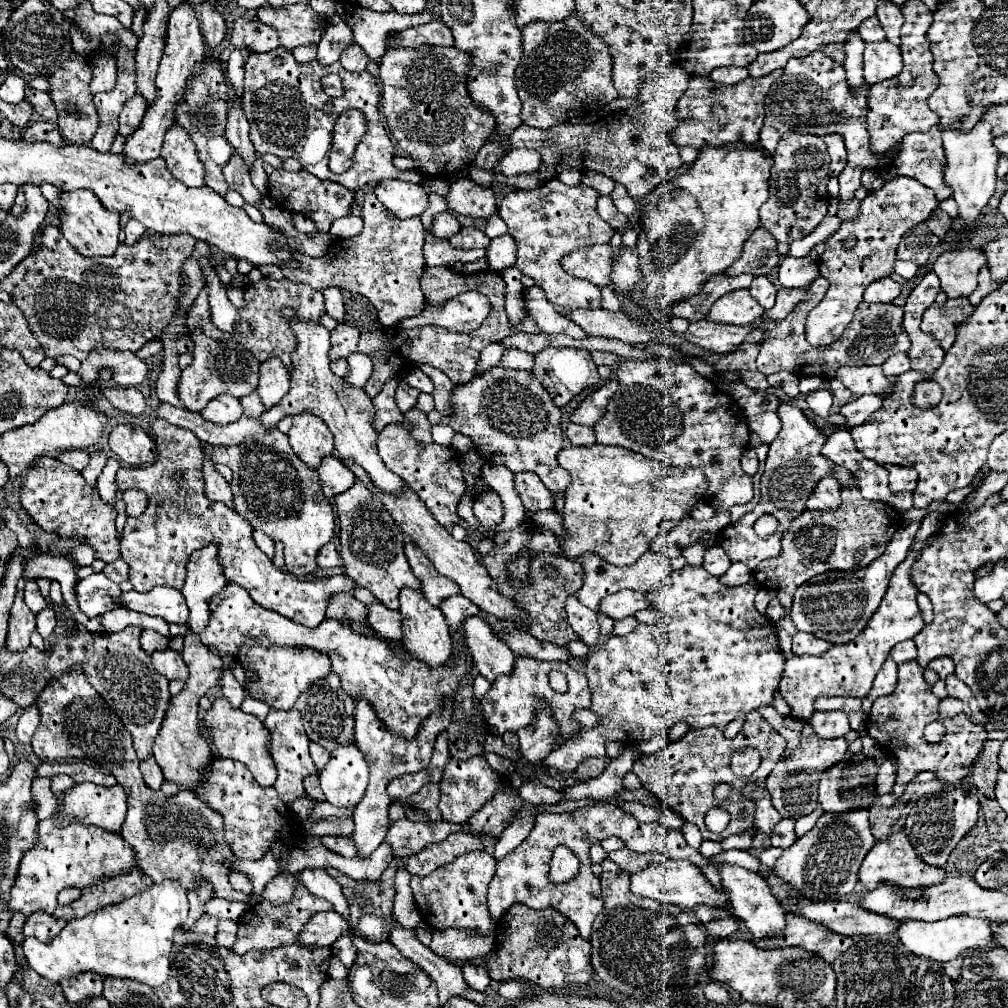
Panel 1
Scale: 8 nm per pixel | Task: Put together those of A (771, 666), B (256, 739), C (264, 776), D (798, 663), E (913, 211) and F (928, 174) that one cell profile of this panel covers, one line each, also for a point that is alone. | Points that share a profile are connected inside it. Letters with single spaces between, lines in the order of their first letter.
A
B C
D
E
F

